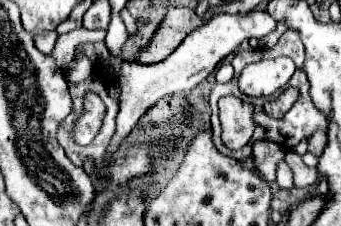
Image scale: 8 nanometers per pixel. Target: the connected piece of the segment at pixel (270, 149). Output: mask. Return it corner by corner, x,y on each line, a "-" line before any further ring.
256,140
254,152
252,152
252,162
256,172
270,184
274,184
276,180
276,164
284,158
286,150
276,144
276,142
268,142
268,140

